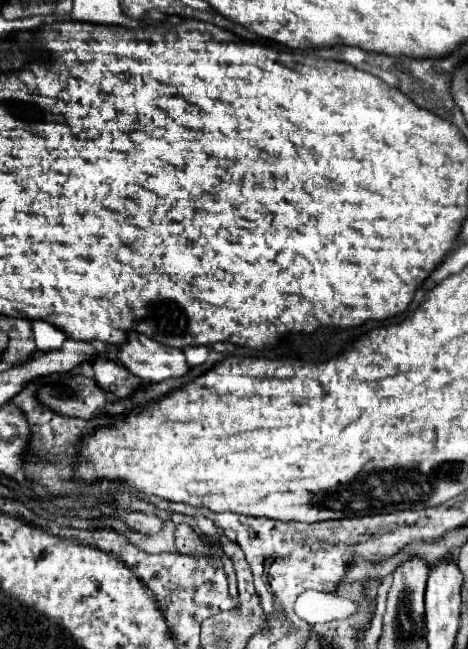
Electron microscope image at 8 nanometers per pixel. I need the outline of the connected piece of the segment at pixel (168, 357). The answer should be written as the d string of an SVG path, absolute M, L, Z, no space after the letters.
M130 332L128 342L118 348L118 360L134 376L148 382L182 378L190 370L182 350L164 346L136 332Z

